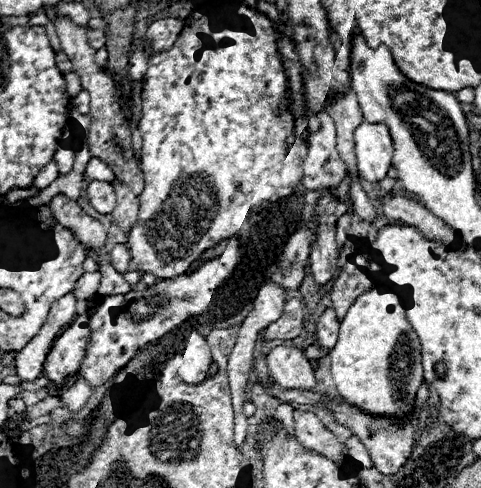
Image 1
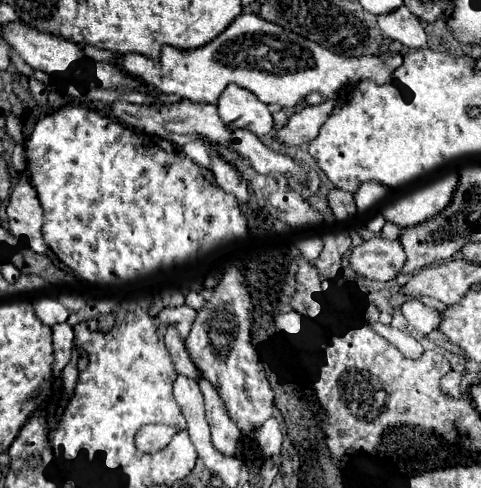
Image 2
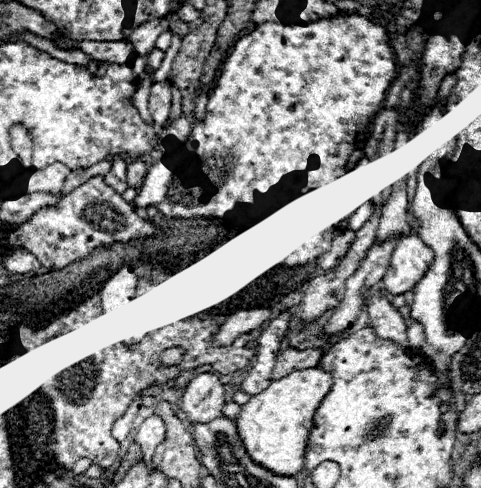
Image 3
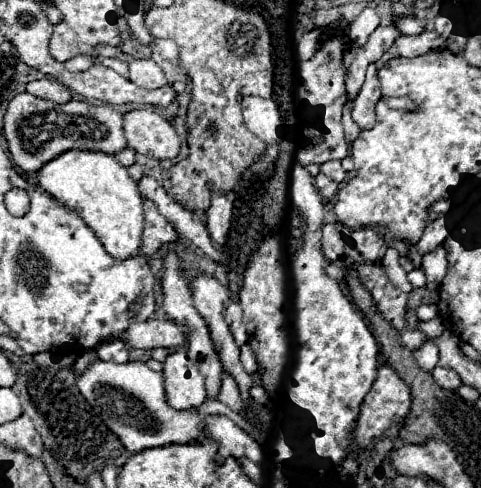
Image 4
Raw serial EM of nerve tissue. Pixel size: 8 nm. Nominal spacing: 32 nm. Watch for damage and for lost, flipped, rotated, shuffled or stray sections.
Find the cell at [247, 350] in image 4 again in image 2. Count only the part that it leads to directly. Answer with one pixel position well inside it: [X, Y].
[197, 152]

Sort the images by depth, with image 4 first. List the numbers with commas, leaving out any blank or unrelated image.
4, 3, 2, 1

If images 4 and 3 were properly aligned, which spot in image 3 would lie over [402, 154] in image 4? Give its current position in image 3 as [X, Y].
[66, 123]

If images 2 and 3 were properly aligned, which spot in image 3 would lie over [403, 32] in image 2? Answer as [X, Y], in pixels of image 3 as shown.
[471, 414]

